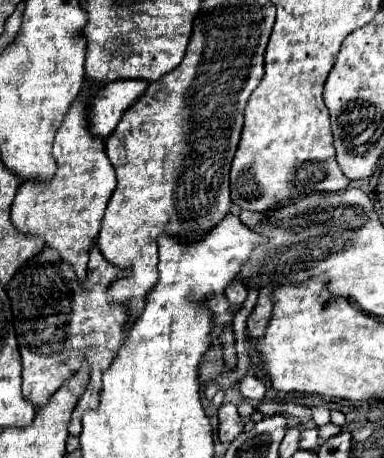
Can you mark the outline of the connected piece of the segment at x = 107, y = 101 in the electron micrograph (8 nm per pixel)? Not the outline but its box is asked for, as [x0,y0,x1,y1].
[89,79,147,139]

